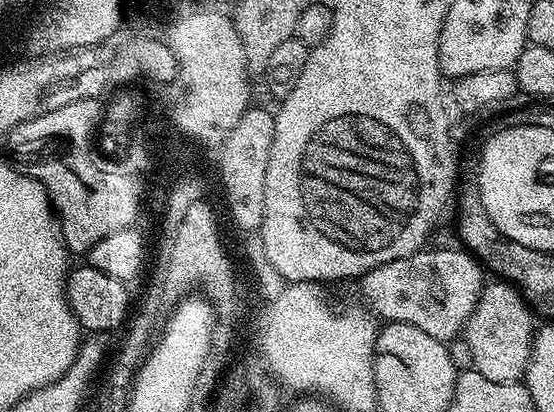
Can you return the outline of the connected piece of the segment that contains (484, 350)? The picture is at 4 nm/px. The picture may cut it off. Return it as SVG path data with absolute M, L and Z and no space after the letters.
M505 281L493 282L483 286L476 307L466 322L464 337L468 341L468 349L472 349L475 371L488 377L488 381L516 383L525 376L530 363L536 319L526 300L519 295L517 287Z

